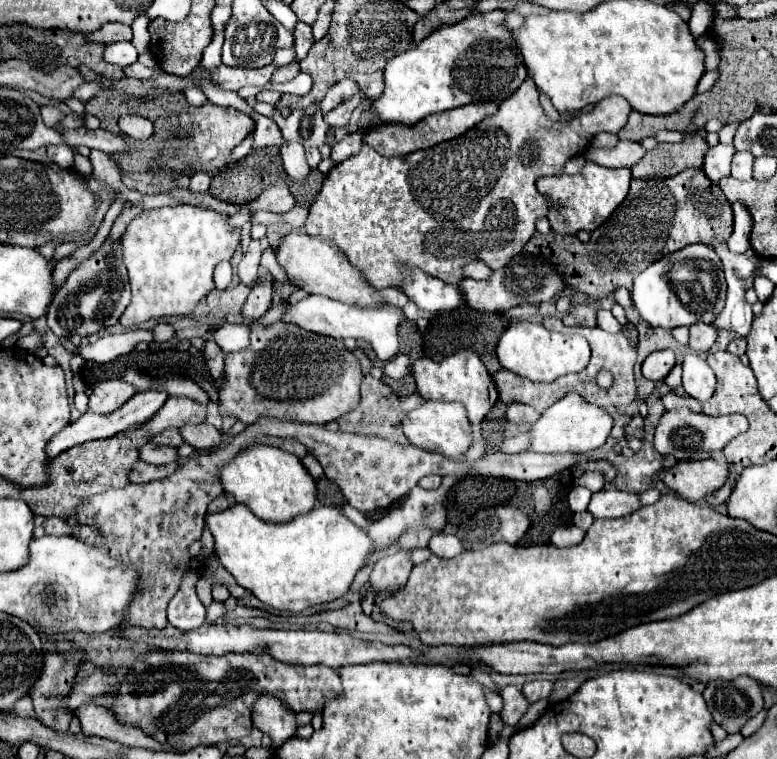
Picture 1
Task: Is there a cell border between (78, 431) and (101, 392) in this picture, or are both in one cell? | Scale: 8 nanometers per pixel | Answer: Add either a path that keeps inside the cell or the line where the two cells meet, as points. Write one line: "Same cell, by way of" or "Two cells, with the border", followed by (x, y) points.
Two cells, with the border (89, 410), (92, 413), (102, 415), (113, 413), (137, 393)

